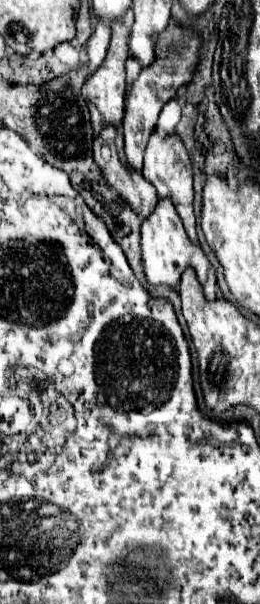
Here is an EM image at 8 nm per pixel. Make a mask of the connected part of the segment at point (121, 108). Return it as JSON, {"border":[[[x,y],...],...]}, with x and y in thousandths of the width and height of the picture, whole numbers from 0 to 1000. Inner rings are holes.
{"border":[[[458,35],[450,41],[427,41],[427,71],[419,71],[419,84],[412,84],[412,94],[396,101],[396,108],[327,134],[319,141],[319,161],[335,167],[335,177],[342,177],[342,187],[350,187],[350,207],[358,207],[358,224],[381,227],[381,220],[435,207],[435,210],[458,210],[465,200],[473,200],[473,190],[481,190],[481,147],[488,147],[488,137],[481,137],[481,98],[488,98],[488,78],[496,71],[496,48]]]}

